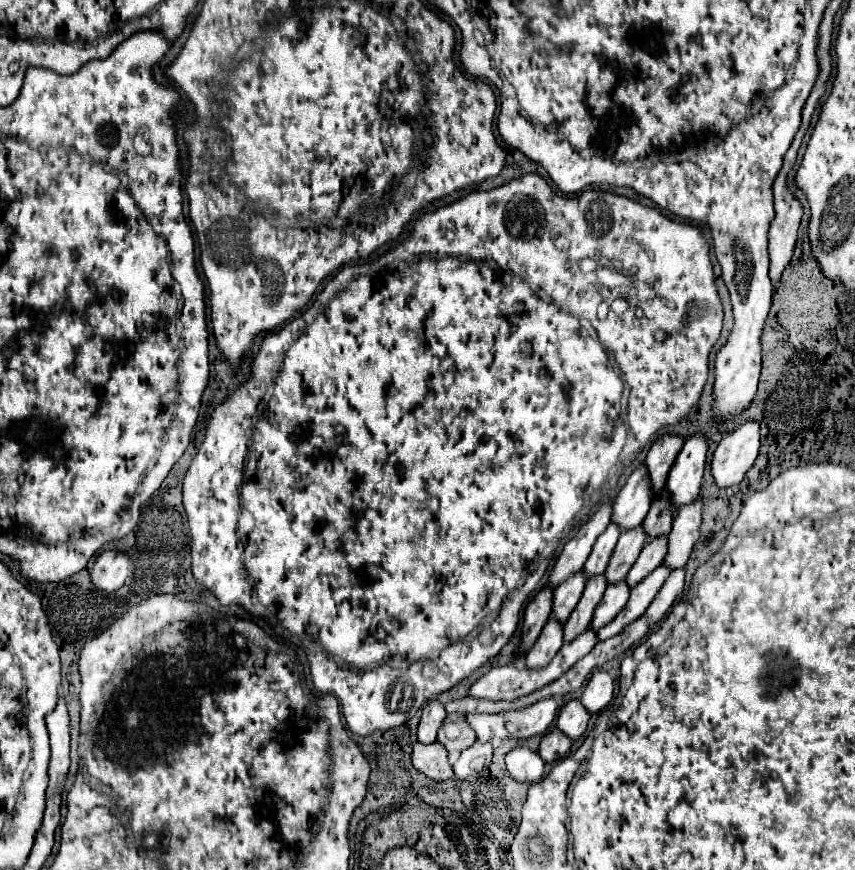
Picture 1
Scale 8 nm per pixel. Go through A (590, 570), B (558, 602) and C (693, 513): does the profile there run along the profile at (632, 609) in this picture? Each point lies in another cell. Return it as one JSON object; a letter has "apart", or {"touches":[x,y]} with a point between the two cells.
{"A":"apart","B":"apart","C":{"touches":[666,567]}}

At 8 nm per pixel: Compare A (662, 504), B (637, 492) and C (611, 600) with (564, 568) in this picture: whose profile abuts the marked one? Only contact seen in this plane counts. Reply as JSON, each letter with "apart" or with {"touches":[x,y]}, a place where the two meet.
{"A":"apart","B":{"touches":[610,512]},"C":"apart"}

